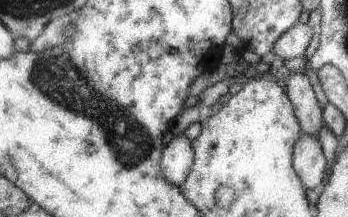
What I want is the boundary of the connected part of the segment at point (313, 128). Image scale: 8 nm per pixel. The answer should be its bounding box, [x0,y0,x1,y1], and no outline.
[281,72,326,137]

